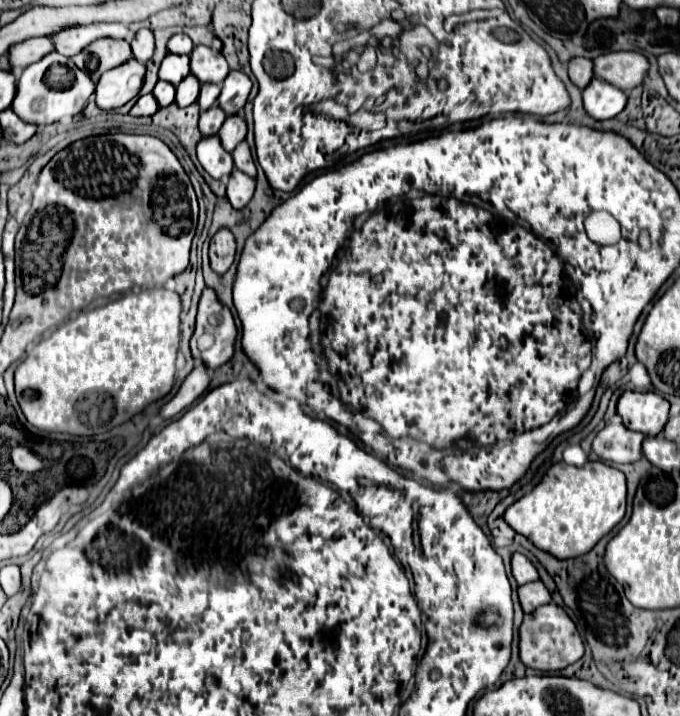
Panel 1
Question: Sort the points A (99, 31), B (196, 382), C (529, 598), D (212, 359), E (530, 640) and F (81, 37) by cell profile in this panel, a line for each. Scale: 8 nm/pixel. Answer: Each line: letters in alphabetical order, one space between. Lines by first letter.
A F
B
C
D
E

